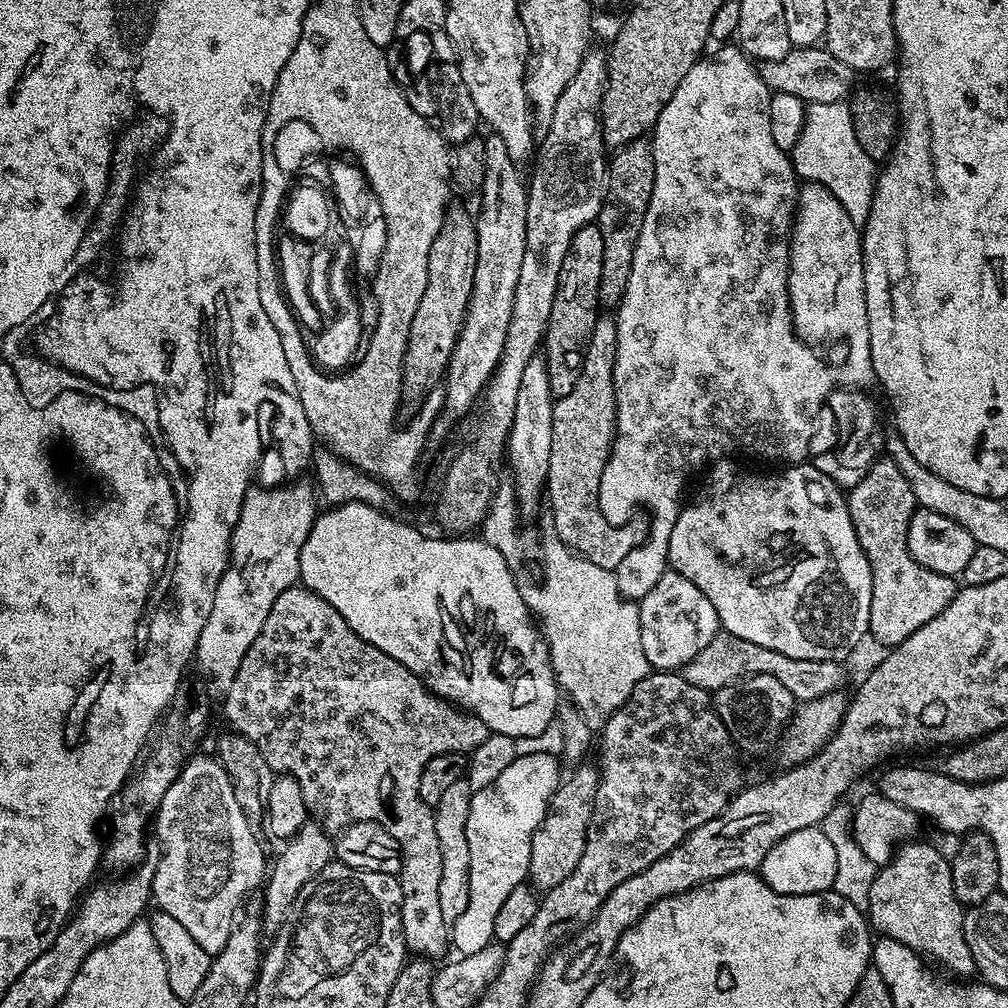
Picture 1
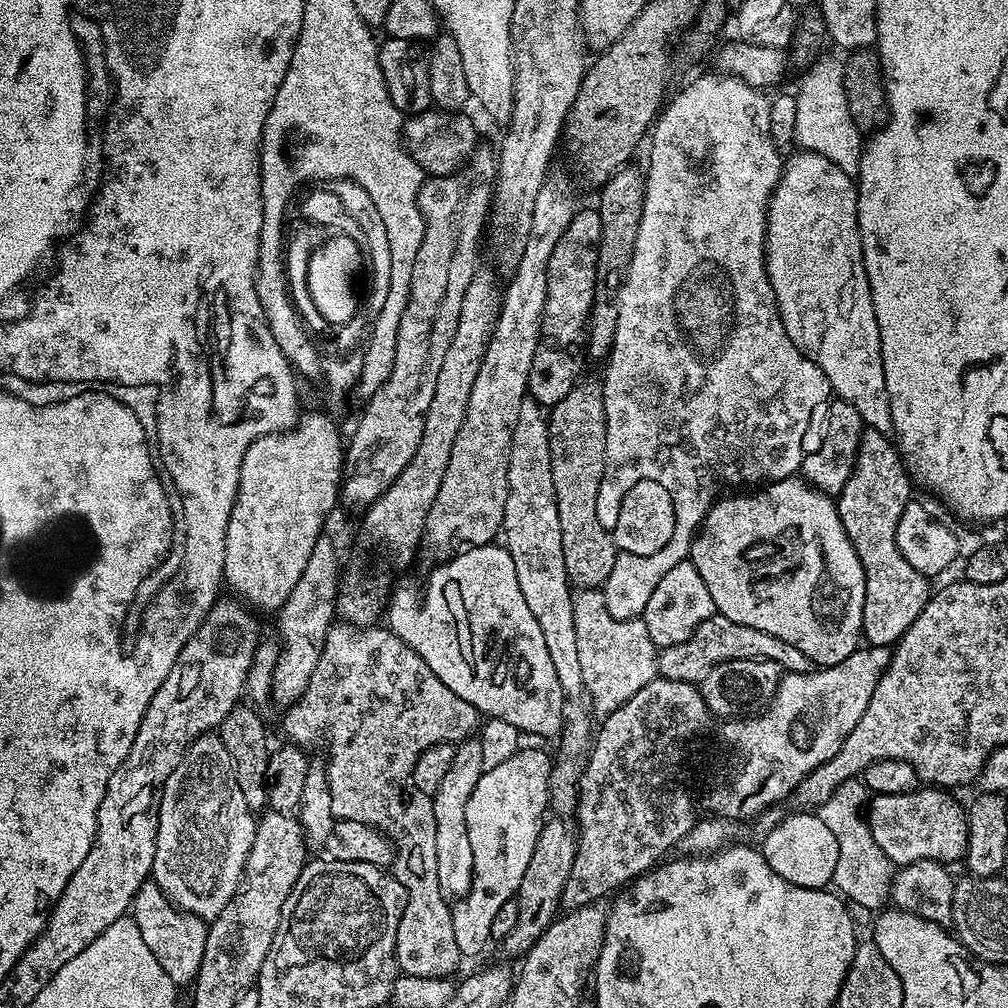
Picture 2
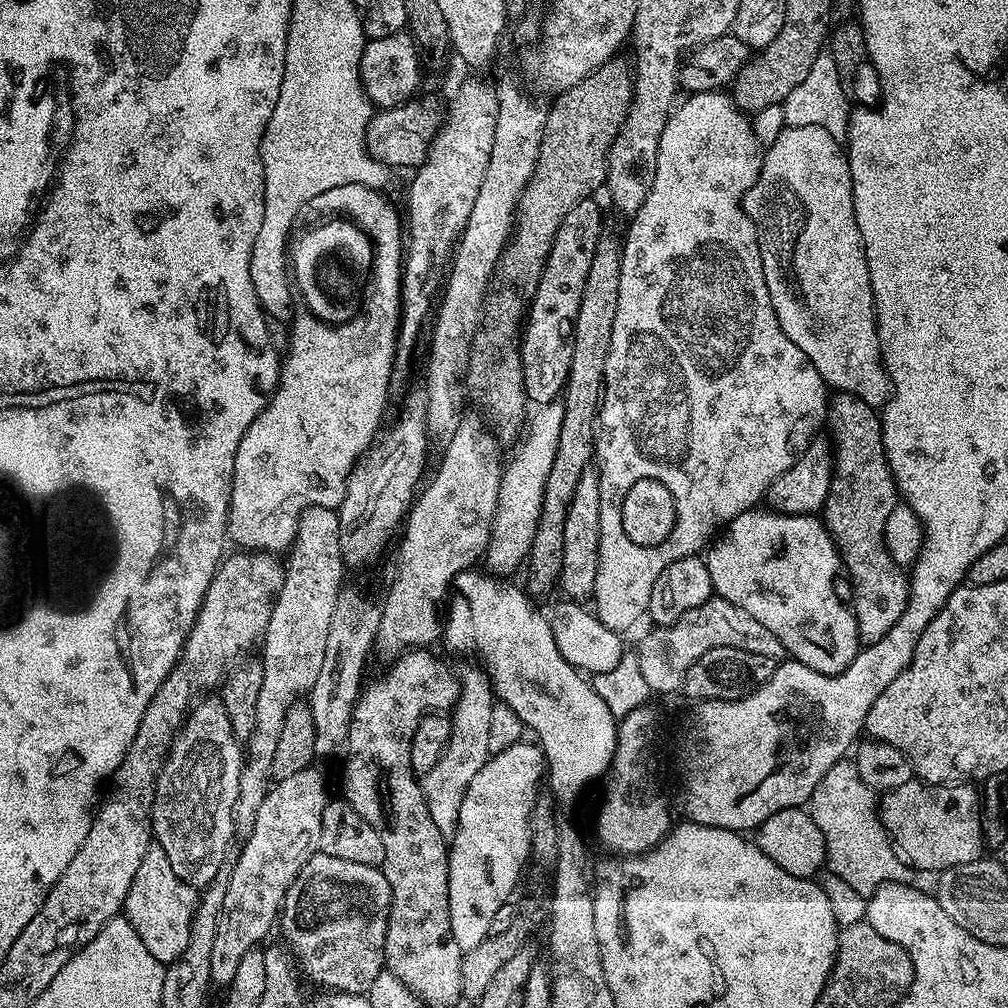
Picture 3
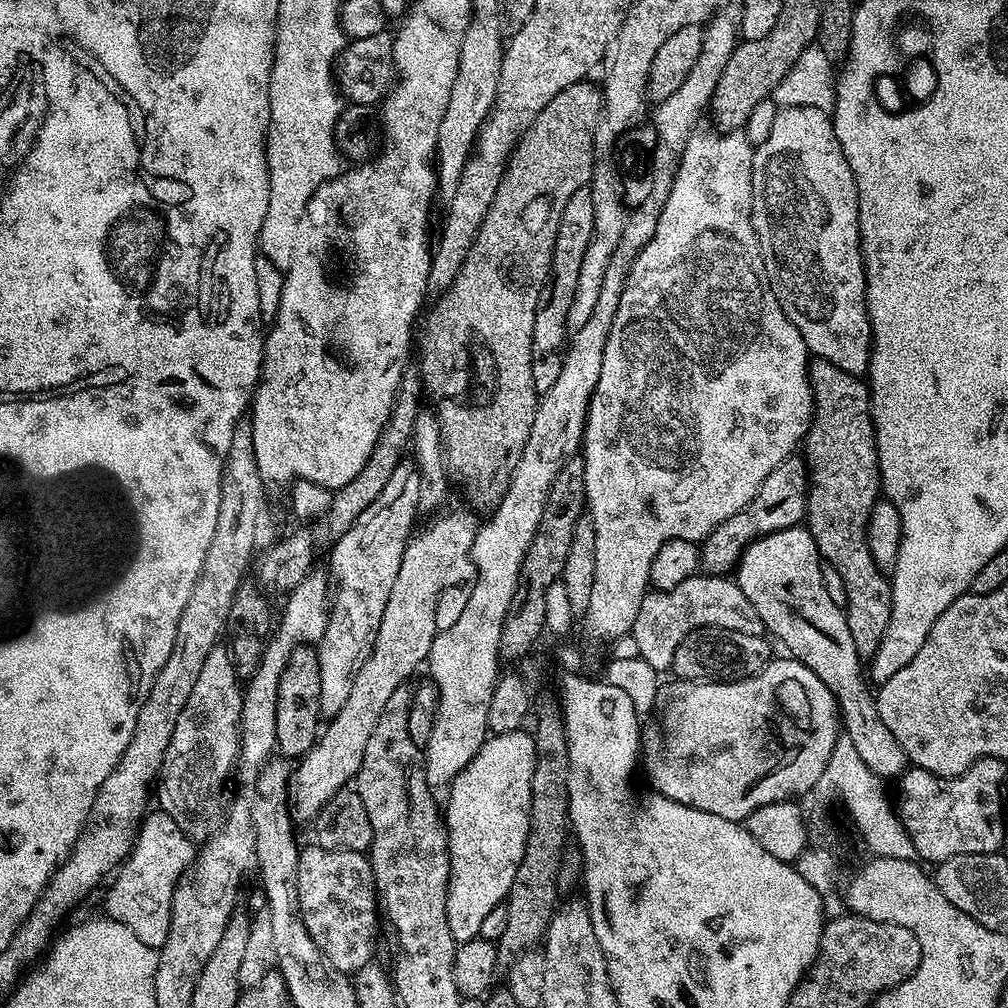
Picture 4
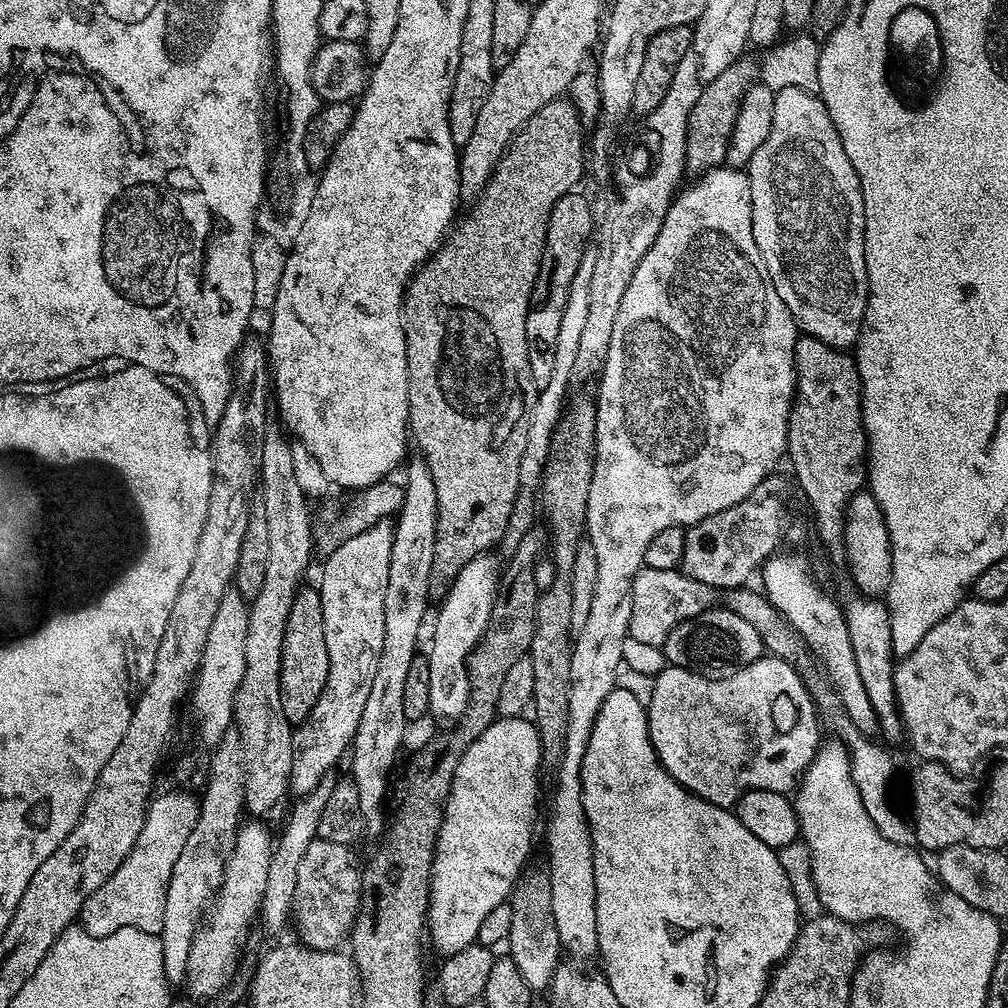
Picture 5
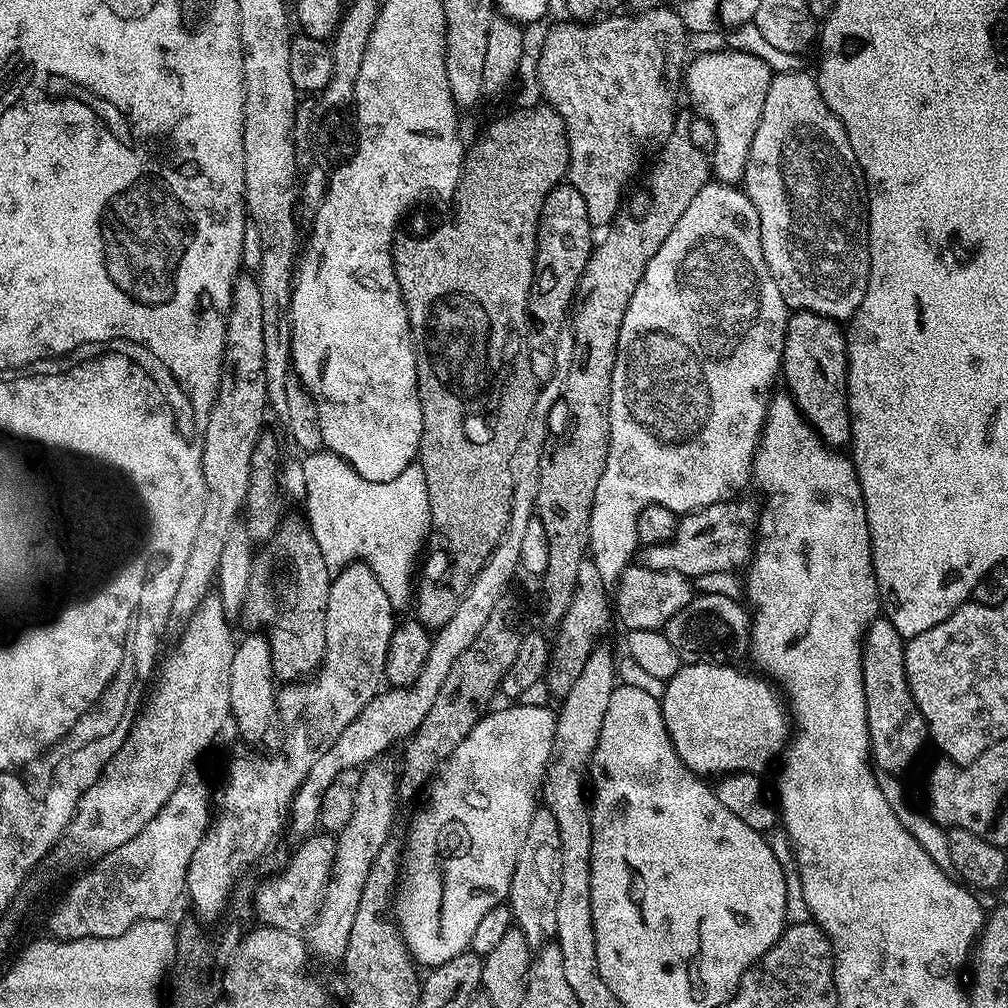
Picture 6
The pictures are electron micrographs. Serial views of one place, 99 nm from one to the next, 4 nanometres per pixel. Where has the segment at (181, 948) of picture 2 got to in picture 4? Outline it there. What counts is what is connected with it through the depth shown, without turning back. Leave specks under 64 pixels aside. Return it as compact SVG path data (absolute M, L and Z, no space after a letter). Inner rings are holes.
M152 810L145 815L139 832L136 833L136 843L132 852L124 861L122 867L115 873L116 881L104 900L107 919L122 922L146 946L159 950L170 934L170 912L174 890L180 883L181 876L193 863L193 841L165 812Z

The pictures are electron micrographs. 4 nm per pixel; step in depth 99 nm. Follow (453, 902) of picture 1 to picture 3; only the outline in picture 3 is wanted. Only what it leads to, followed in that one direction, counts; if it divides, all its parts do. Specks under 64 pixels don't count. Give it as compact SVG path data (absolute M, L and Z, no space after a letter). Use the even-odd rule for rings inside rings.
M483 667L459 669L460 696L450 712L450 742L442 754L440 761L429 772L423 773L420 788L424 792L426 810L430 810L430 818L434 818L434 826L445 838L456 833L458 810L462 808L462 798L466 794L466 786L474 782L474 774L486 766L490 750L490 717L497 701L494 699L492 683Z

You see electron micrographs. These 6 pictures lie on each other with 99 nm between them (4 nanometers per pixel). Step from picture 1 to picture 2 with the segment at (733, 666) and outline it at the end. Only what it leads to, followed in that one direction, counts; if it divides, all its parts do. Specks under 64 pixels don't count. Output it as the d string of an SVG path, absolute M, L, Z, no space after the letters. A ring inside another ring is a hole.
M714 615L694 630L694 634L686 642L678 646L659 649L656 667L659 675L666 680L681 680L687 684L699 685L706 674L715 666L727 660L773 660L778 662L785 673L809 671L810 661L802 650L782 642L782 638L774 638L774 634L766 634L762 630L754 630L750 626L742 626L738 622L730 622L730 618Z

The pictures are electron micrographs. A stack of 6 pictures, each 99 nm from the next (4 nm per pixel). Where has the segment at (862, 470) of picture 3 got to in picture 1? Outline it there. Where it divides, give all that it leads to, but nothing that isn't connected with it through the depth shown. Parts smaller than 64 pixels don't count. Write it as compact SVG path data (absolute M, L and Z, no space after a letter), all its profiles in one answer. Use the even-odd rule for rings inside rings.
M881 458L866 470L866 478L858 482L847 493L850 518L854 522L854 534L858 534L858 542L870 562L870 574L872 575L872 589L870 590L870 622L868 623L868 636L876 639L880 644L895 646L901 644L918 626L926 626L930 618L934 618L950 606L950 602L956 597L958 584L951 576L943 576L926 566L922 566L910 554L908 549L908 531L910 530L910 518L917 510L917 502L914 493L910 490L910 483L906 482L905 475L898 470L898 466L889 458Z

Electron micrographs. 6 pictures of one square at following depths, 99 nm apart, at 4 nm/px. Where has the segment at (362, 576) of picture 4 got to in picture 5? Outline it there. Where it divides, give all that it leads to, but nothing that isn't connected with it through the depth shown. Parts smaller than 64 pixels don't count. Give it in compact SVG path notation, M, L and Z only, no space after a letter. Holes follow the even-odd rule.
M382 519L377 524L371 524L366 530L341 539L339 542L341 544L329 554L328 561L324 564L324 573L320 576L320 584L318 583L320 601L322 602L322 626L326 630L326 654L330 658L330 674L326 678L326 686L322 690L322 694L318 698L314 710L308 715L307 720L299 725L294 732L294 739L292 741L292 769L290 770L288 786L291 795L296 798L310 794L310 790L314 790L314 786L318 786L318 782L322 782L322 778L329 775L333 771L332 767L343 756L345 759L346 753L351 749L352 739L356 737L356 731L358 730L358 722L362 718L362 710L366 710L366 697L370 694L370 682L374 682L374 674L378 670L378 658L382 654L384 635L386 634L386 582L390 582L390 550L394 542L393 525L387 519Z

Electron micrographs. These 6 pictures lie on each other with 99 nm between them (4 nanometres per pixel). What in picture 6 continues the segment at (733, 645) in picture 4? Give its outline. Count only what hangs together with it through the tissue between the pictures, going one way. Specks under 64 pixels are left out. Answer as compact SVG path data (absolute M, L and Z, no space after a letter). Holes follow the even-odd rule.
M702 592L693 595L692 601L682 606L682 610L678 610L674 618L664 624L662 631L670 646L692 662L731 665L740 662L736 660L743 656L745 659L750 652L752 625L749 609L740 600L726 594Z

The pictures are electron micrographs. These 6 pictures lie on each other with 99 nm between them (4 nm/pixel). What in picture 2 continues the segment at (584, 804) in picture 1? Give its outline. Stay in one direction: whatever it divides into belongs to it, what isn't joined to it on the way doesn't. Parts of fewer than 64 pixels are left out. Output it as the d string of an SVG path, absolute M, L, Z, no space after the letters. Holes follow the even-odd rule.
M560 818L545 819L540 826L538 842L534 842L534 854L530 854L526 874L522 874L520 889L514 897L518 906L518 922L502 942L502 948L516 958L531 950L561 911L566 878L570 878L570 870L574 867L577 837L577 833L573 829L571 832L564 824L567 823Z

